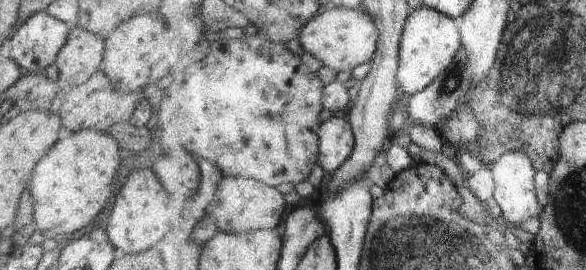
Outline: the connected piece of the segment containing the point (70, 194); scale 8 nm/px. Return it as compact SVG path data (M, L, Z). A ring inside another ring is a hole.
M83 129L72 133L68 138L59 140L35 167L29 192L33 199L33 218L36 231L42 231L46 239L54 239L64 233L74 233L86 229L103 212L110 200L115 181L122 165L121 153L117 141L106 132Z

